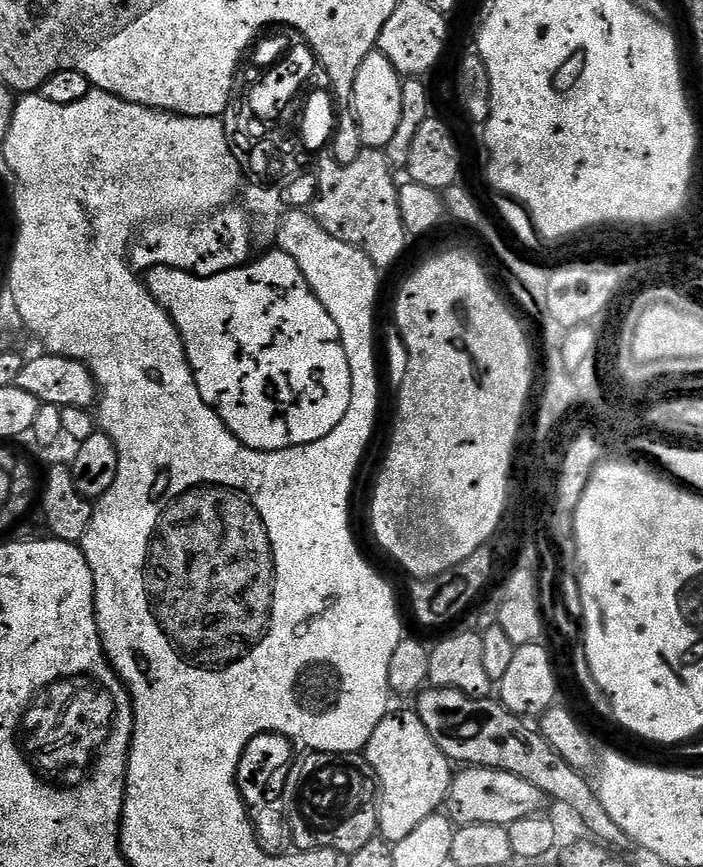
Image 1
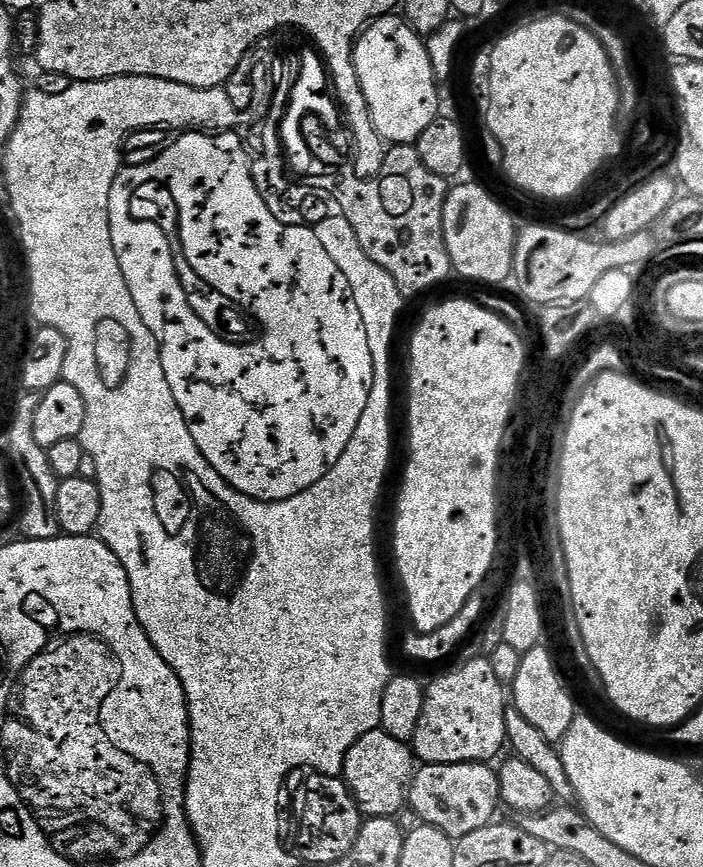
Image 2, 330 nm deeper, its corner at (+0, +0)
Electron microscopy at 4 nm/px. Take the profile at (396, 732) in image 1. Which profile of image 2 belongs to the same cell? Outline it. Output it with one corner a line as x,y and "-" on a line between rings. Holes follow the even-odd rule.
377,730
367,732
348,748
342,778
358,802
361,817
396,818
400,811
405,811
408,786
412,783
413,775
414,753
411,747
398,738
390,738
390,734
383,730

